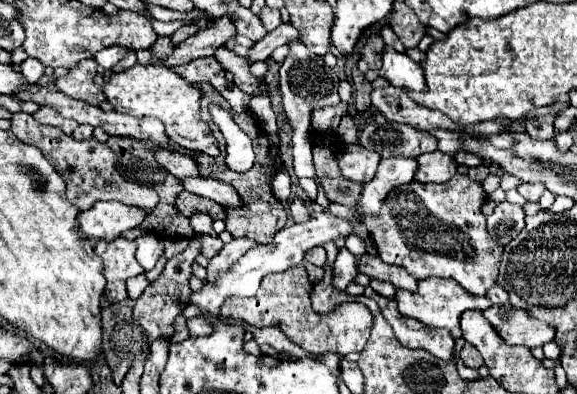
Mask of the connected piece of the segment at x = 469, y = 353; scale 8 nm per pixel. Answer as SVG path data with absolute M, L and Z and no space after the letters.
M465 342L465 346L463 346L463 350L461 350L461 360L463 360L463 364L469 366L469 368L479 368L479 366L483 366L483 358L481 358L479 350L475 350L475 348L473 348L471 344L467 344L467 342Z

